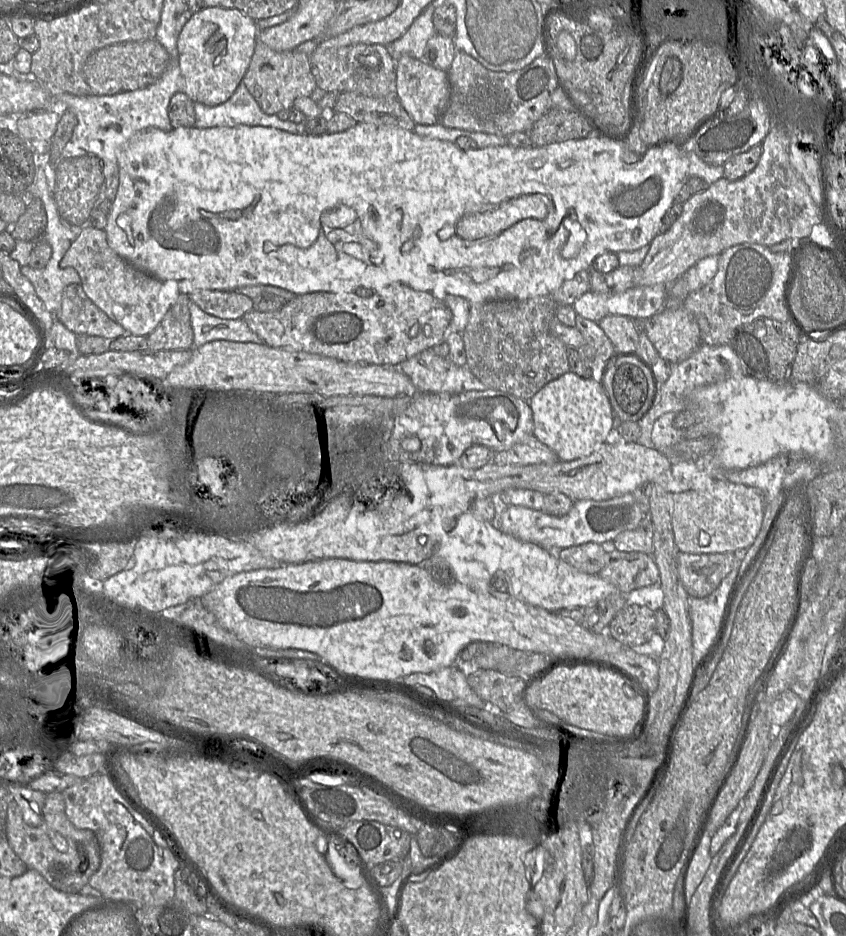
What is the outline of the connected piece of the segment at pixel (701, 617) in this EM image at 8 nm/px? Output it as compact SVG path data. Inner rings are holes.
M734 568L707 597L689 597L696 670L706 661L720 638L738 573L739 569Z

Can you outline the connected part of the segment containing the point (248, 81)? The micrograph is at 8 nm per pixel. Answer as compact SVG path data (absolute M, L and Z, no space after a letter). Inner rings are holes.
M257 39L255 51L242 82L255 98L260 108L267 114L278 115L293 106L294 101L302 96L311 97L317 87L312 74L309 56L298 48L277 52Z

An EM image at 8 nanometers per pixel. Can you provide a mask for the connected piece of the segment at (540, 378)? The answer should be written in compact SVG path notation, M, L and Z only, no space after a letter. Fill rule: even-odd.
M552 295L471 304L469 320L462 332L466 366L488 389L502 391L528 402L547 383L570 372L567 348L549 329L550 320L555 316L555 305Z

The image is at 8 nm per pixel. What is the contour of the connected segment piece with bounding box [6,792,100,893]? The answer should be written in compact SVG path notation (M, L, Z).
M61 792L45 794L43 821L38 826L28 825L22 811L11 797L6 821L6 835L16 855L28 869L39 872L55 889L65 893L80 893L100 866L100 845L95 833L76 828L68 819Z

